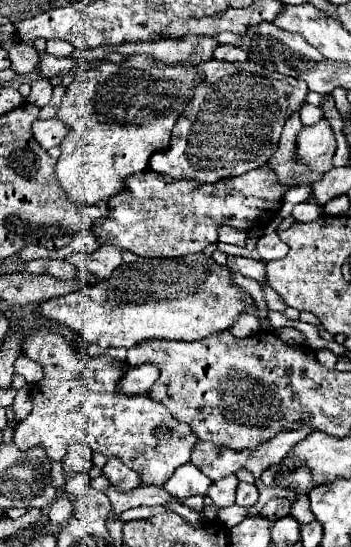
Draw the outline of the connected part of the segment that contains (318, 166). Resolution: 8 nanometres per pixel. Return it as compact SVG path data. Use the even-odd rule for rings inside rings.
M321 119L313 127L303 127L295 143L295 159L311 167L311 171L327 173L333 169L335 137L327 119Z

